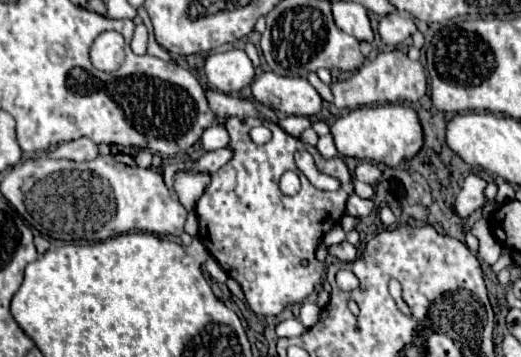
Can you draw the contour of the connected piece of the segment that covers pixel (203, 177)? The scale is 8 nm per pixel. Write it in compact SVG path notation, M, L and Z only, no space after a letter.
M177 171L173 175L173 189L179 197L179 203L187 209L193 211L195 203L199 201L201 193L207 189L211 175L201 173L201 171Z

